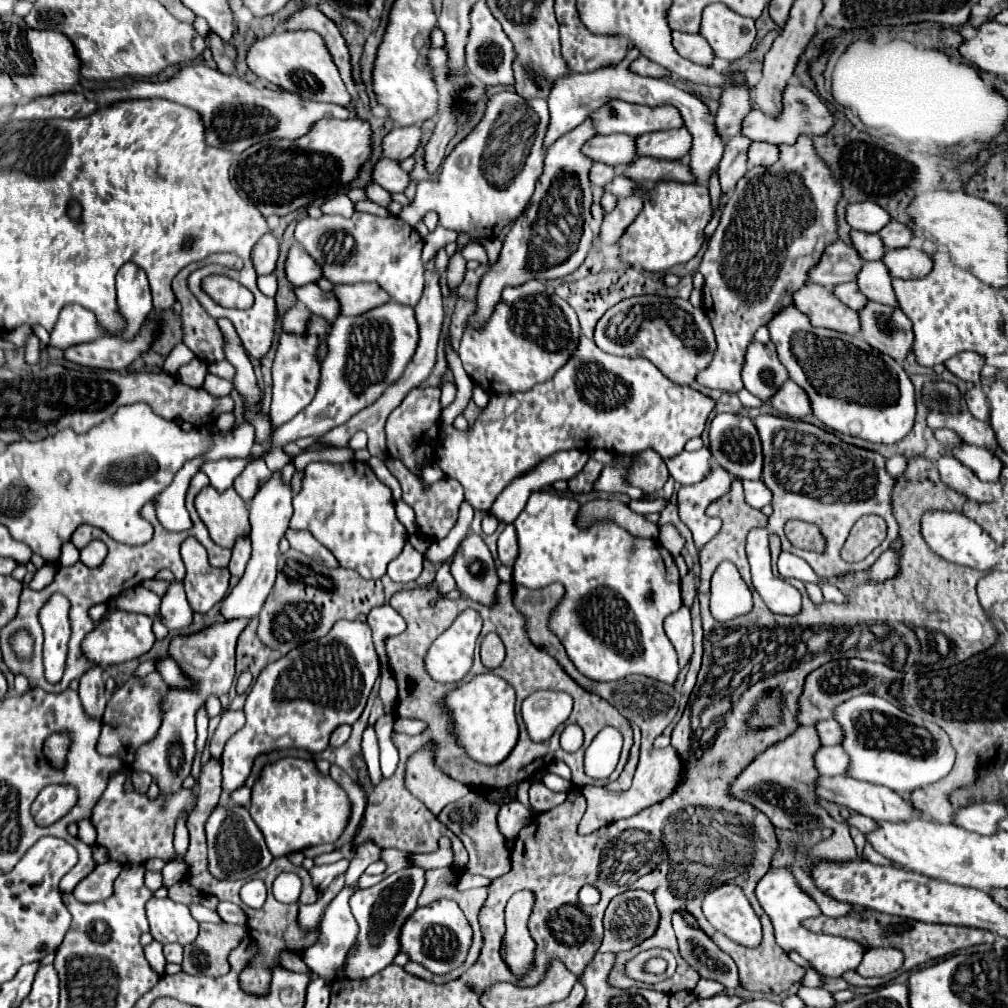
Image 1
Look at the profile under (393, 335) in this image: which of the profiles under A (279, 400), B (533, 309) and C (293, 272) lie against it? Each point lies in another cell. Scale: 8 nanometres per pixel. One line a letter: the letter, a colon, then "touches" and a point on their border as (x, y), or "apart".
A: touches (309, 403)
B: apart
C: apart

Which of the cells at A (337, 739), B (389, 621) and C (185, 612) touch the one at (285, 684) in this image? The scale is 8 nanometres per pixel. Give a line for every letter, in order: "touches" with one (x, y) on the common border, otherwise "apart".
A: touches (335, 729)
B: touches (373, 643)
C: apart

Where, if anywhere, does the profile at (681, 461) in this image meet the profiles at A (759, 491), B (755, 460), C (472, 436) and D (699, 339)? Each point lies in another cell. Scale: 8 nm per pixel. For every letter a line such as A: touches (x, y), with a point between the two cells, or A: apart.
A: apart
B: touches (712, 455)
C: touches (674, 456)
D: apart

